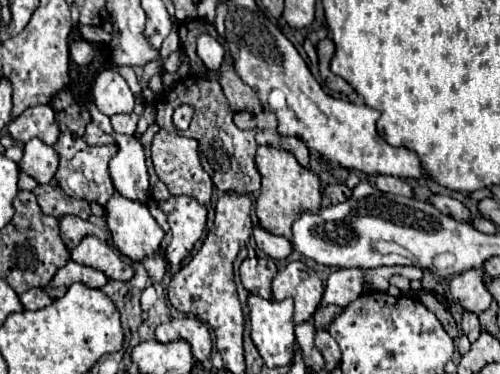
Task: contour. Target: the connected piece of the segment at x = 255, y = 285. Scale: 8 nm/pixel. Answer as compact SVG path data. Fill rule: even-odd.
M256 256L256 258L246 258L240 266L240 278L244 288L250 294L258 294L262 298L272 298L270 292L270 282L276 276L276 264L268 256Z

